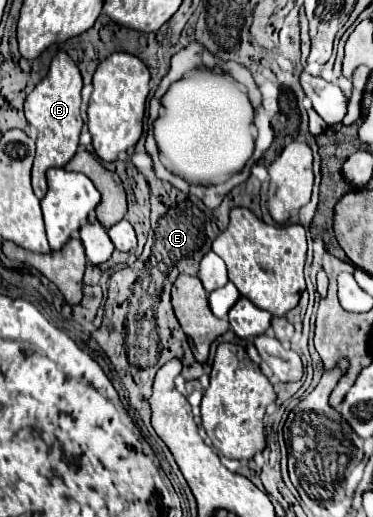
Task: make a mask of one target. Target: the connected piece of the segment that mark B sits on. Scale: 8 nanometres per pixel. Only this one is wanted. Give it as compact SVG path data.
M60 51L50 65L48 75L34 87L34 91L26 97L24 111L28 123L38 131L36 137L36 159L32 167L32 187L34 195L42 199L48 193L46 183L46 171L52 167L64 167L78 149L78 137L84 127L84 121L80 117L80 91L82 91L82 75L76 67L76 63Z

